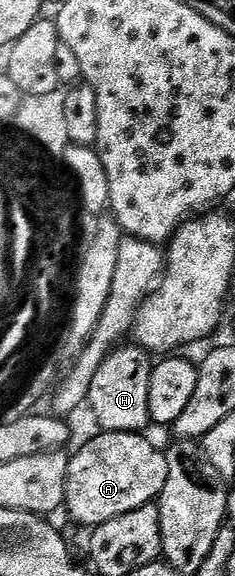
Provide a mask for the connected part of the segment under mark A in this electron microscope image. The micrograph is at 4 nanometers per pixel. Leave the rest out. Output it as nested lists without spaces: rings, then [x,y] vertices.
[[[101,432],[87,446],[69,456],[63,508],[66,513],[69,511],[75,523],[92,530],[103,522],[111,522],[111,518],[119,518],[119,514],[131,514],[131,510],[139,510],[139,506],[152,504],[160,497],[163,485],[167,483],[167,458],[147,437],[140,432]]]

